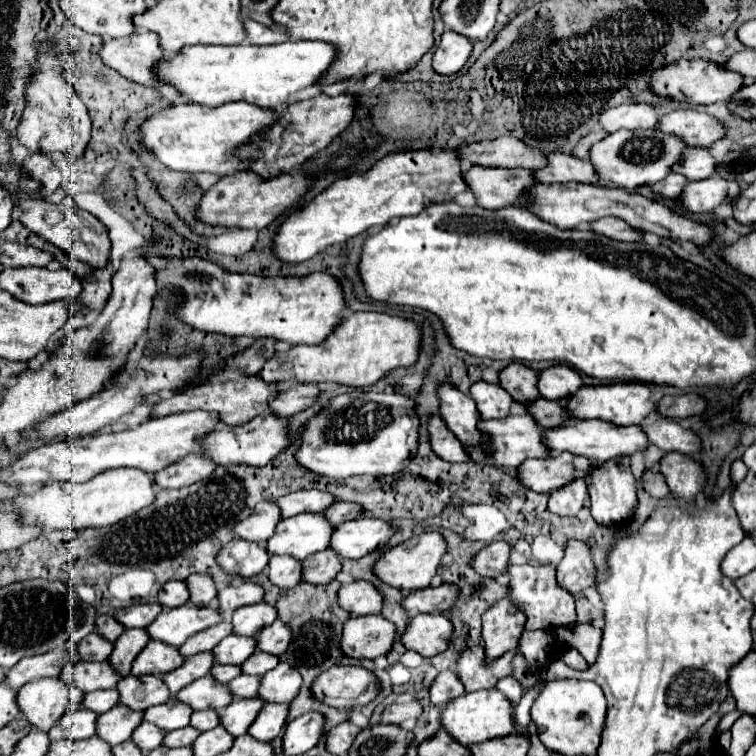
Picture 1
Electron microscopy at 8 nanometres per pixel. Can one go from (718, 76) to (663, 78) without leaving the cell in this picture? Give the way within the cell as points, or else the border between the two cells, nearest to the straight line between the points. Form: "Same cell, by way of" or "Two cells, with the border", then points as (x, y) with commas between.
Same cell, by way of (717, 77)

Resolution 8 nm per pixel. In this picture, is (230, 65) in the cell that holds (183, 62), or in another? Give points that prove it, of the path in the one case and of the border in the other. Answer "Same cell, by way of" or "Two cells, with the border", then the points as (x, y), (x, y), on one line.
Same cell, by way of (223, 68)

